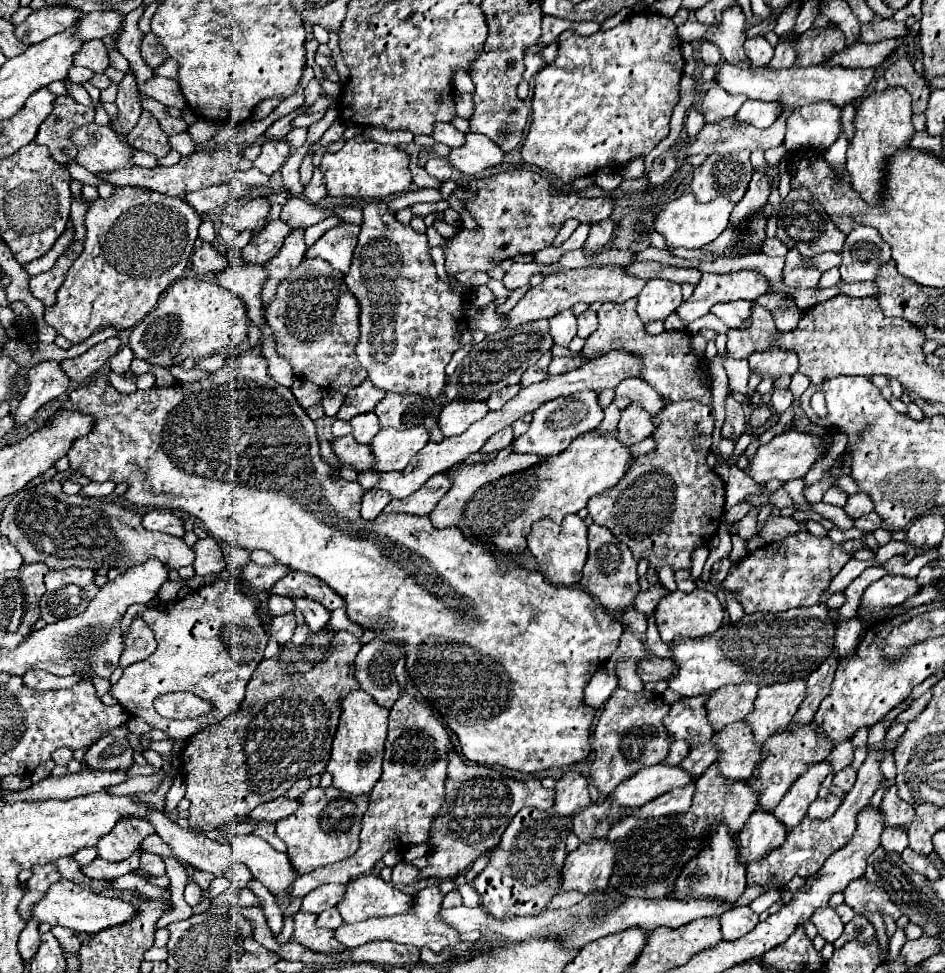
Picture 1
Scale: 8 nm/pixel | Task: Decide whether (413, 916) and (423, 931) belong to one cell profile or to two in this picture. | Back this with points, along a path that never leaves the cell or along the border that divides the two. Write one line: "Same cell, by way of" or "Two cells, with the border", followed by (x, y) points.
Same cell, by way of (416, 924)

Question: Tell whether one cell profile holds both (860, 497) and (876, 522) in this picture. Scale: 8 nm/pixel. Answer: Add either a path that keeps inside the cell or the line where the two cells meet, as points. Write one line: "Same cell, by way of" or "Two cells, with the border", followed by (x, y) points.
Two cells, with the border (854, 521), (861, 518), (861, 516), (866, 516), (867, 514), (870, 514), (872, 511), (874, 511)

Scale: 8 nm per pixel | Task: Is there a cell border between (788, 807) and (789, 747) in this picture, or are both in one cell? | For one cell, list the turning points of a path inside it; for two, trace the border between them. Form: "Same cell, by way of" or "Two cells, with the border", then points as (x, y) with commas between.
Two cells, with the border (773, 811), (783, 799), (783, 796), (786, 796), (795, 780), (798, 780), (799, 776), (802, 776), (803, 772), (810, 768), (811, 764), (827, 759)

